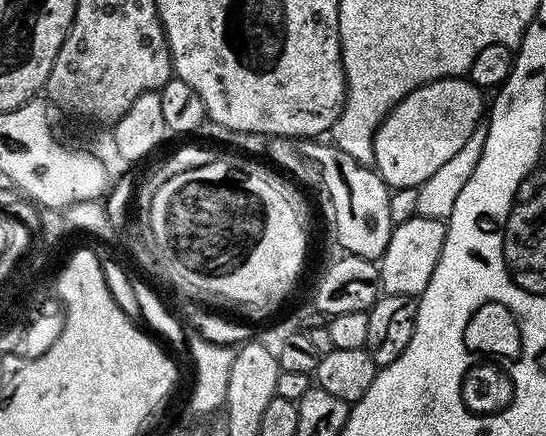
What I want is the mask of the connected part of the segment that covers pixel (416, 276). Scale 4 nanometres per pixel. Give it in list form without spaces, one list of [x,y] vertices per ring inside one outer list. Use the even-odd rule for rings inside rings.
[[[418,213],[411,221],[403,221],[394,226],[387,241],[387,249],[379,260],[381,290],[386,295],[412,295],[419,297],[435,273],[435,265],[445,244],[446,220],[436,219],[432,213]]]

